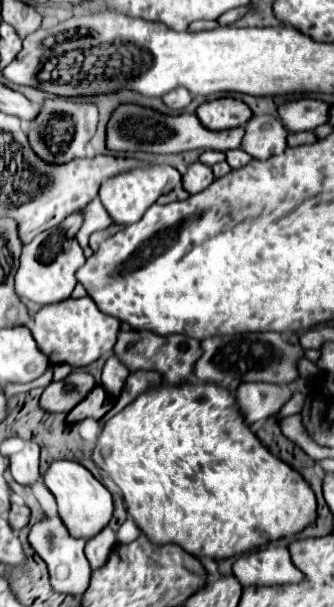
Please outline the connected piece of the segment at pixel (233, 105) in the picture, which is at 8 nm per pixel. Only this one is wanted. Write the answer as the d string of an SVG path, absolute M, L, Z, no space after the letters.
M220 98L212 102L204 102L196 116L200 118L202 126L208 130L230 130L244 126L252 118L252 110L236 98Z

